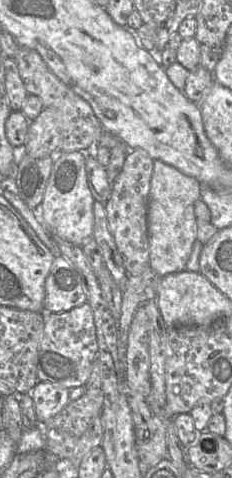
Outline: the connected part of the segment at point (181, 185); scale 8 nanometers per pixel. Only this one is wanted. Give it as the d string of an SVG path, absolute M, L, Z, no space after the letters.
M154 160L149 191L147 226L149 235L150 267L160 277L186 270L187 261L197 240L195 202L201 198L202 184L181 173L173 166Z

